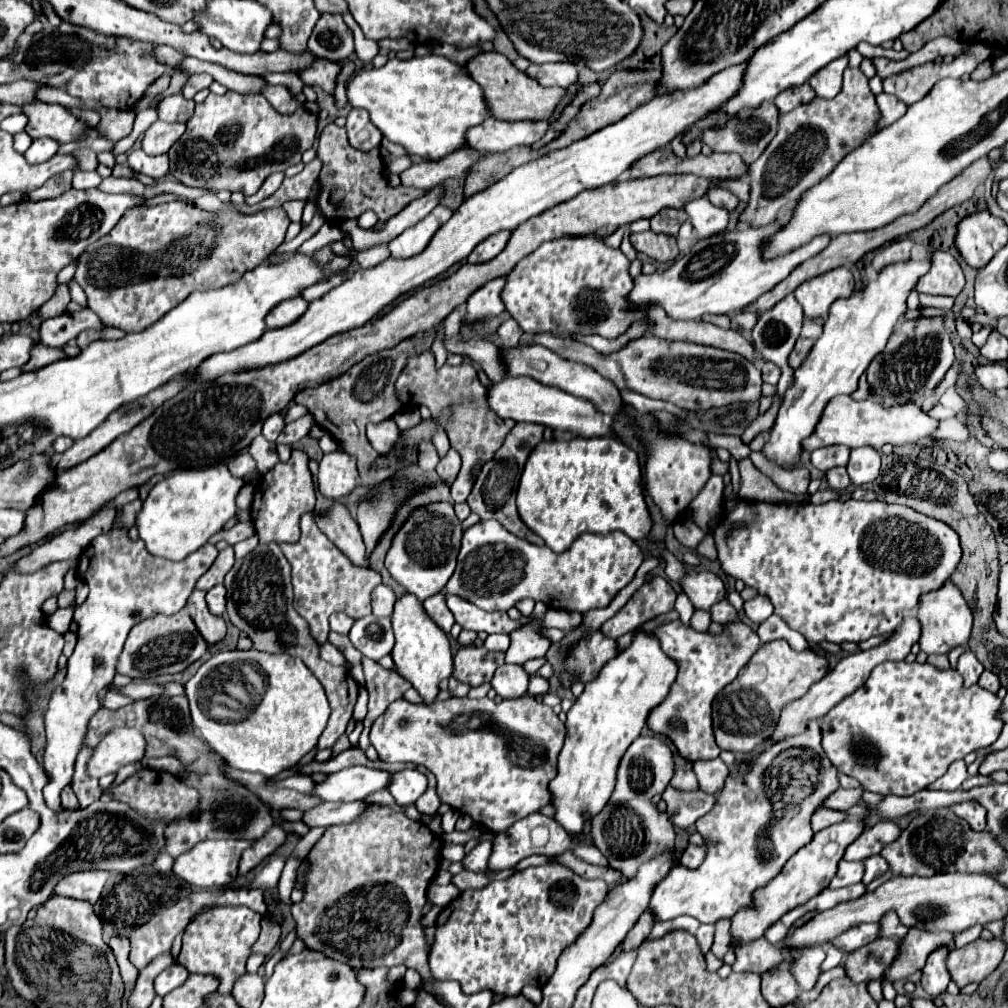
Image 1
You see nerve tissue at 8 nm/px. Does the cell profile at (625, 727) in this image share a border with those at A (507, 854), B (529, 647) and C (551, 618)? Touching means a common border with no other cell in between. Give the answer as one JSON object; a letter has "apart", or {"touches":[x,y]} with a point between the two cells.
{"A":{"touches":[561,826]},"B":"apart","C":"apart"}

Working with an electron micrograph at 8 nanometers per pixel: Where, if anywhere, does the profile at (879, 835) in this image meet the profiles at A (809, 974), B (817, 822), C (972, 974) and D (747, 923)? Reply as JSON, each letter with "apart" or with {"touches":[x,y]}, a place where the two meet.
{"A":"apart","B":"apart","C":"apart","D":{"touches":[852,842]}}

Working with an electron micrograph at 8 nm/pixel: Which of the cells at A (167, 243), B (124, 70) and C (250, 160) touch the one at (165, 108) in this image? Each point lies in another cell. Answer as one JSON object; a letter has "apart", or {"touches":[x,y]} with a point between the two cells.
{"A":"apart","B":"apart","C":{"touches":[192,115]}}

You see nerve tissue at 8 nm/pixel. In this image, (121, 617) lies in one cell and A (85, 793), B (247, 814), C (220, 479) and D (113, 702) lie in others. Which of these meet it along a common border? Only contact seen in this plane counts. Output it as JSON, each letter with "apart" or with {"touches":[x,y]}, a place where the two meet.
{"A":{"touches":[73,766]},"B":{"touches":[86,726]},"C":{"touches":[167,558]},"D":{"touches":[102,694]}}

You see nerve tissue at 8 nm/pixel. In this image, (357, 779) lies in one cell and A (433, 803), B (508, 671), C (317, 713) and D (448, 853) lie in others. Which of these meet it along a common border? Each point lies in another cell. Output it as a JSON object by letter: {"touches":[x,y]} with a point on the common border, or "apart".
{"A":"apart","B":"apart","C":"apart","D":"apart"}

